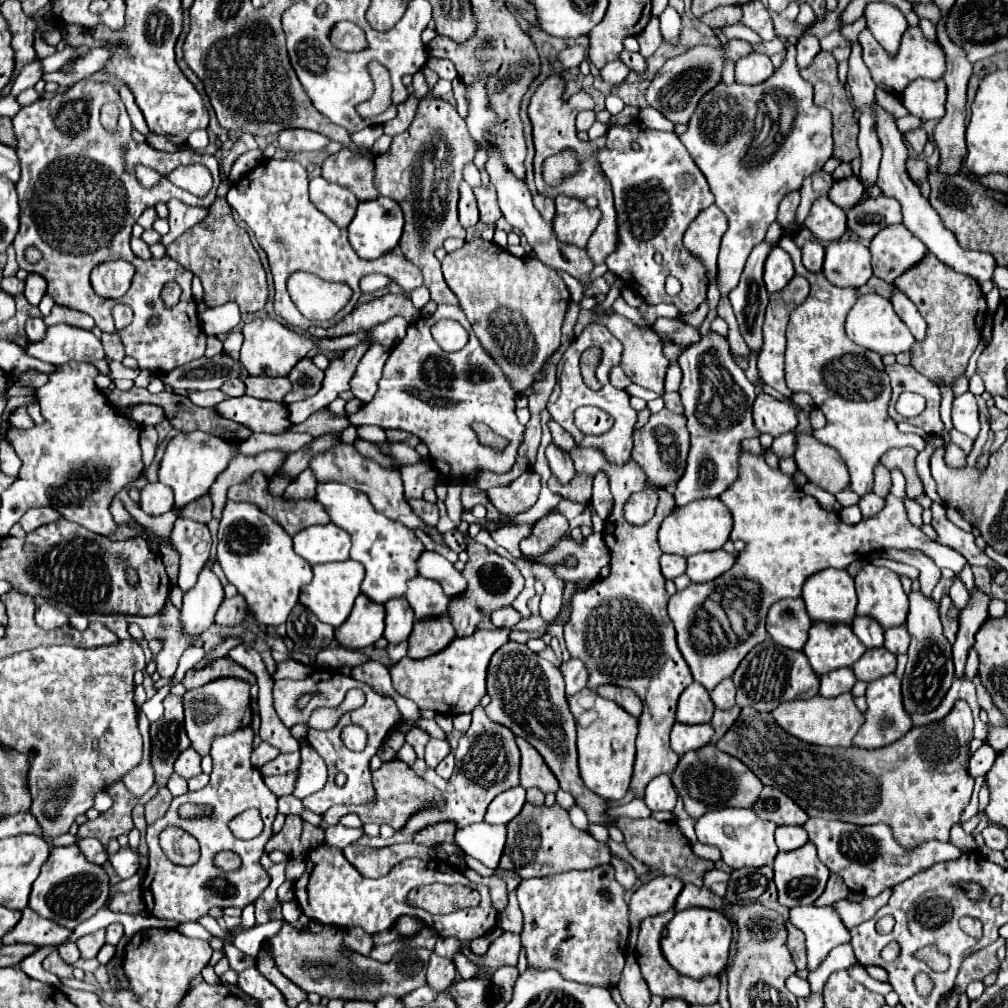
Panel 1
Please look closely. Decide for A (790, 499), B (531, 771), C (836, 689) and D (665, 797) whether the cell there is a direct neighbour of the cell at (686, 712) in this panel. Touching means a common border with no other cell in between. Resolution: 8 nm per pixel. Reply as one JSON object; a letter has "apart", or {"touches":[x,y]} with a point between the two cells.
{"A":{"touches":[702,685]},"B":"apart","C":"apart","D":"apart"}

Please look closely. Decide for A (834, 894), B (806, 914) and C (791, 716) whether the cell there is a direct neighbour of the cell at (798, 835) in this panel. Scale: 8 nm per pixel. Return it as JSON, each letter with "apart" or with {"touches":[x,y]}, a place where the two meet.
{"A":"apart","B":"apart","C":"apart"}

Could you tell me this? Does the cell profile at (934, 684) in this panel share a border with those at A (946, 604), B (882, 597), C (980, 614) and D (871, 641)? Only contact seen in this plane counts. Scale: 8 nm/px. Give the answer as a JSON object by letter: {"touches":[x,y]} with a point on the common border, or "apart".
{"A":{"touches":[942,625]},"B":{"touches":[908,609]},"C":{"touches":[952,660]},"D":"apart"}

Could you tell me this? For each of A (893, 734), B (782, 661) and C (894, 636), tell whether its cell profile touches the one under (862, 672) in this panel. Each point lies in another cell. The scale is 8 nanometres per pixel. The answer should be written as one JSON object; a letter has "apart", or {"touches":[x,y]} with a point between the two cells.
{"A":{"touches":[880,678]},"B":"apart","C":{"touches":[889,650]}}

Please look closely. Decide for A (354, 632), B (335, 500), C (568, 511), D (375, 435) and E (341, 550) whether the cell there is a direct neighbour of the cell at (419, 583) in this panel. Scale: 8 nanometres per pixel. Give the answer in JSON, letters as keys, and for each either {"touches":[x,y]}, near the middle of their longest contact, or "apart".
{"A":"apart","B":{"touches":[406,584]},"C":"apart","D":"apart","E":"apart"}

